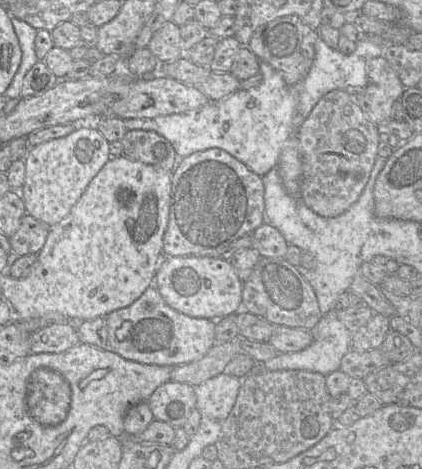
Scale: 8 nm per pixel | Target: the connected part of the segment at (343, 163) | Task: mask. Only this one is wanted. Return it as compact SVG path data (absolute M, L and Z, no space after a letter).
M343 89L324 95L296 132L302 159L300 198L319 216L332 218L347 211L362 194L378 156L380 128L363 112L358 103Z

